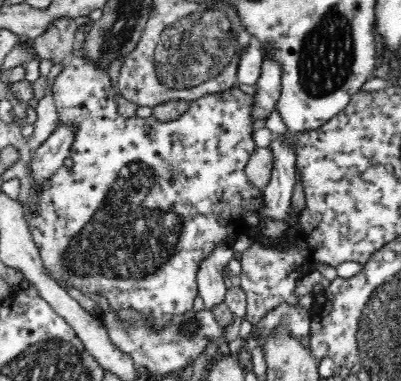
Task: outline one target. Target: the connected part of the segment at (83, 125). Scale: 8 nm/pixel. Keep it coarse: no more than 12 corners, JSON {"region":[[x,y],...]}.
{"region":[[71,57],[69,158],[29,231],[65,290],[193,308],[199,262],[259,237],[253,95],[118,114]]}

